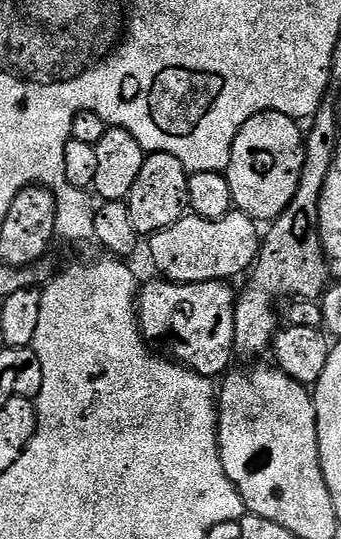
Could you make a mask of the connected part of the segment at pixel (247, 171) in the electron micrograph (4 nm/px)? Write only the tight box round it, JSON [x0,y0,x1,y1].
[225,111,305,221]

